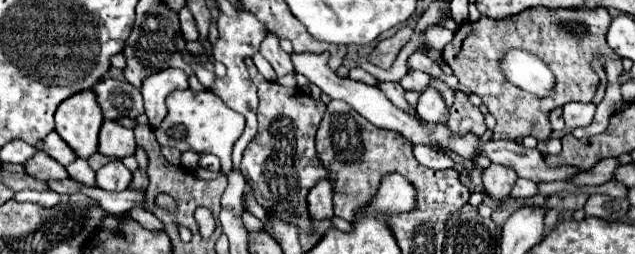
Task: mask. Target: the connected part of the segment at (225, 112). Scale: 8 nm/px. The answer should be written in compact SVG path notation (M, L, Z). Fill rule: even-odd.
M184 89L168 95L168 115L164 123L154 131L154 135L160 145L170 145L180 151L188 151L192 141L192 149L196 153L212 153L220 157L221 170L227 176L233 166L232 145L242 135L242 131L244 131L244 117L232 111L228 105L224 105L220 97L212 95L210 91L196 93L192 89Z

